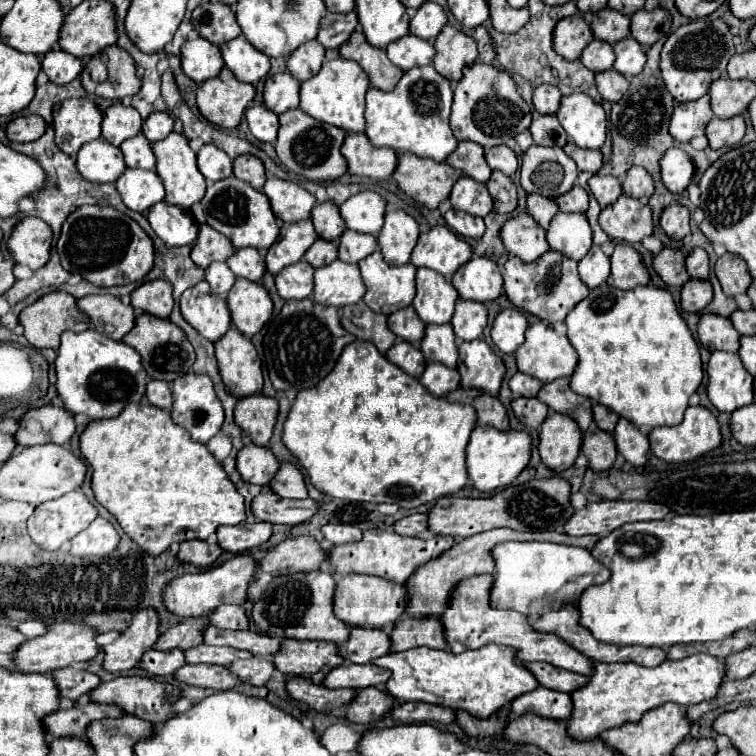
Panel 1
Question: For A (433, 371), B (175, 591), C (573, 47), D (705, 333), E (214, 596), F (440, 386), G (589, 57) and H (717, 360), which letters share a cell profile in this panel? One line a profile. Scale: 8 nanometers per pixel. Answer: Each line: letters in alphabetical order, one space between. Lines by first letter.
A F
B E
C
D
G
H

